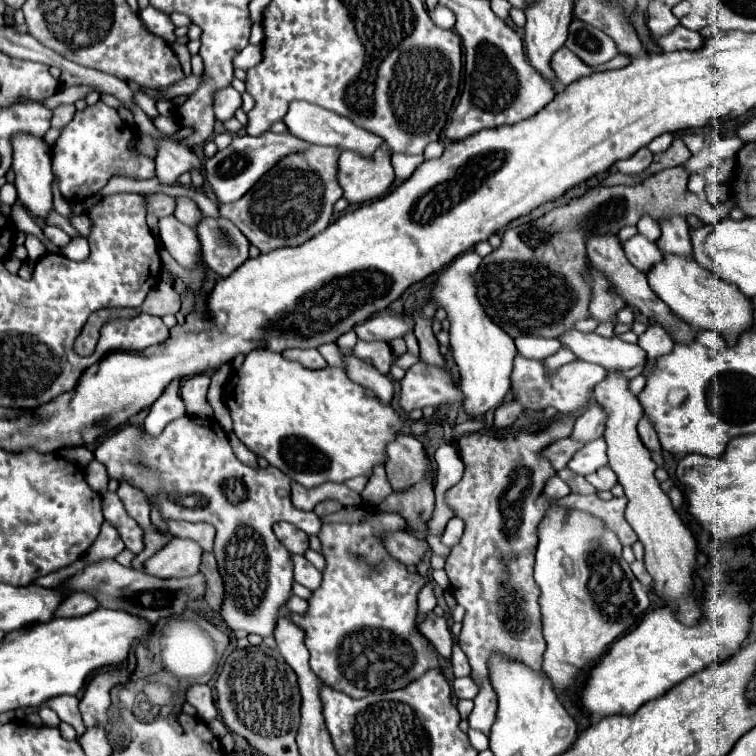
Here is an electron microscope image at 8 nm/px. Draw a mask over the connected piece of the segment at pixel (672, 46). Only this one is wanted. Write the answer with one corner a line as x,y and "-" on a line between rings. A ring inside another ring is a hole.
677,24
673,28
671,34
663,36
657,40
657,44
665,50
665,52
675,52
675,50
699,50
705,44
705,38
699,32
687,30
685,26

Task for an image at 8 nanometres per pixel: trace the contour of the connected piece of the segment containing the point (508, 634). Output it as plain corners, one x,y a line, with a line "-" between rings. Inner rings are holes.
559,414
549,428
539,432
509,432
501,438
489,434
465,434
457,440
459,456
465,464
465,474
453,488
447,490
447,504
451,504
455,516
465,520
465,534
457,546
451,548
447,556
445,572
451,580
451,594
455,596
457,604
465,608
463,630
459,634
459,646
467,654
471,664
471,678
479,686
479,694
475,696
475,708
469,714
469,726
489,734
491,724
497,716
497,700
495,690
491,688
489,678
489,660
495,654
503,654
515,662
527,664
527,668
535,672
543,672
543,652
547,648
543,640
543,624
539,612
539,586
533,580
533,564
535,564
535,546
537,546
537,524
545,516
547,506
553,500
543,496
543,486
547,478
553,474
551,466
539,452
551,444
551,440
567,438
575,424
575,416

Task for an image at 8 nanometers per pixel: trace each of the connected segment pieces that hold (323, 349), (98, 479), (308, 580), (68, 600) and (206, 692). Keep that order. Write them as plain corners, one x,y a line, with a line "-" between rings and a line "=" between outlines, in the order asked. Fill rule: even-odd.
335,343
323,344
318,348
329,366
343,368
343,353
=
95,458
85,468
85,480
91,488
95,488
95,492
99,492
99,494
107,492
107,482
109,482
107,468
103,464
99,464
=
291,554
291,562
295,564
295,568
293,568
295,580
309,590
317,590
321,584
321,572
305,556
=
77,592
77,594
69,594
63,598
63,602
59,604
59,608
55,610
53,618
73,618
73,616
85,616
89,612
93,612
97,608
97,602
93,596
85,594
85,592
=
193,684
185,692
185,700
197,710
197,716
201,720
213,720
217,716
217,708
213,706
211,688
207,684

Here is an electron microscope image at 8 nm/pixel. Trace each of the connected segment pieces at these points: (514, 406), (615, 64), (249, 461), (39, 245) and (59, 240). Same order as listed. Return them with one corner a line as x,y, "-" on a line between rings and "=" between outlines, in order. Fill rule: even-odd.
515,398
505,402
495,412
495,428
509,428
521,416
521,412
523,412
523,406
519,406
=
618,54
614,59
596,68
597,71
605,71
616,68
623,68
631,62
632,58
625,54
=
233,432
230,433
230,445
235,456
244,464
253,468
258,468
257,456
251,452
=
25,234
25,248
27,248
27,252
29,252
29,260
31,260
31,262
39,260
39,258
47,252
45,244
43,244
37,236
33,236
33,234
=
43,226
43,234
55,246
65,246
71,240
71,236
67,236
63,230
59,230
55,226

